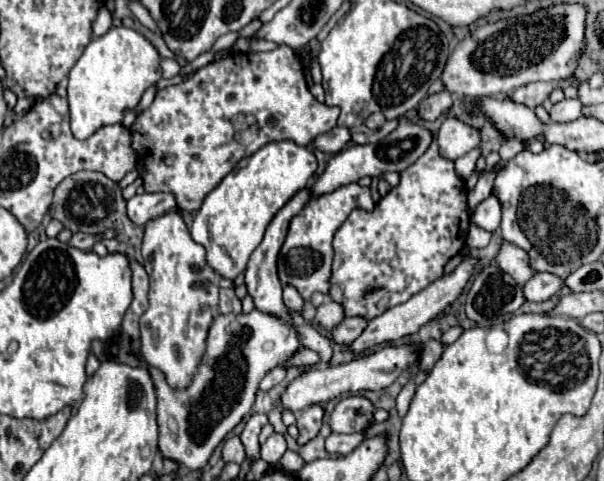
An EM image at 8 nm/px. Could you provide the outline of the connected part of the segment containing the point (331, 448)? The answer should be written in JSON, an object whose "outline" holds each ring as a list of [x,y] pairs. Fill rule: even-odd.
{"outline":[[[332,433],[332,435],[326,439],[326,449],[328,449],[328,453],[334,453],[334,455],[348,455],[348,453],[352,453],[362,441],[364,441],[364,433],[352,433],[352,435]]]}

